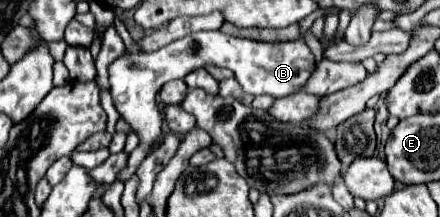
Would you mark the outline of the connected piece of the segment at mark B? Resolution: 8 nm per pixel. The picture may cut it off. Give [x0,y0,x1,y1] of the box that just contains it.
[109,30,315,182]

